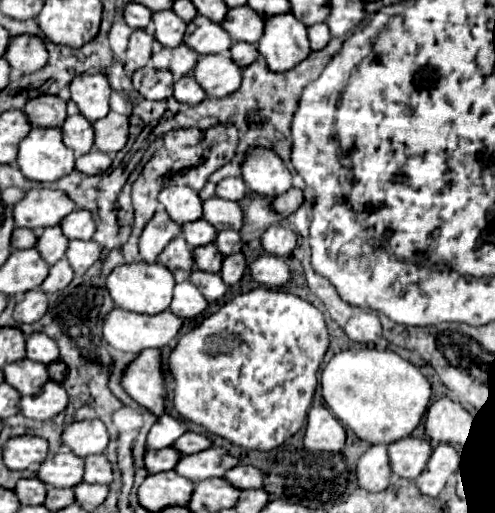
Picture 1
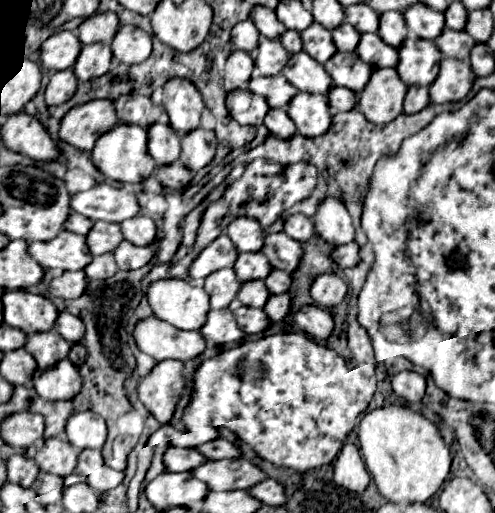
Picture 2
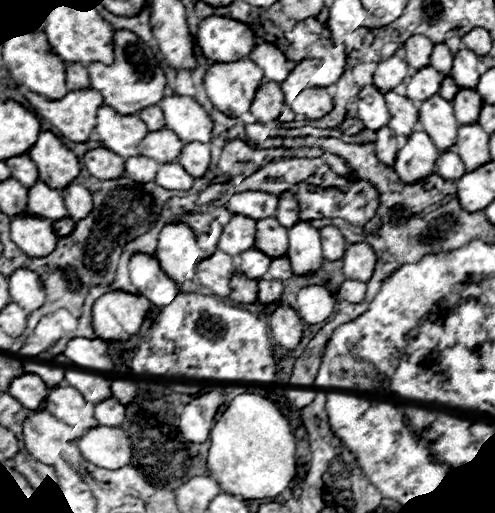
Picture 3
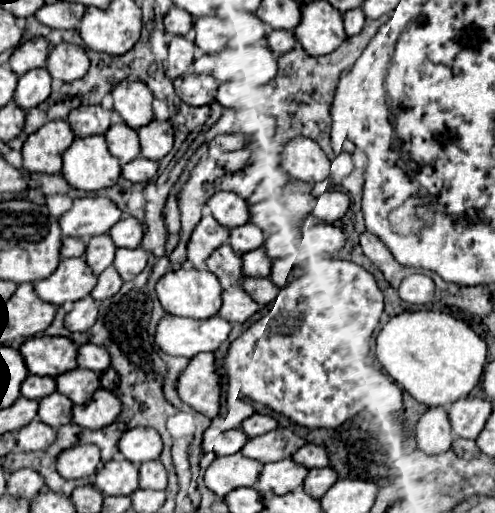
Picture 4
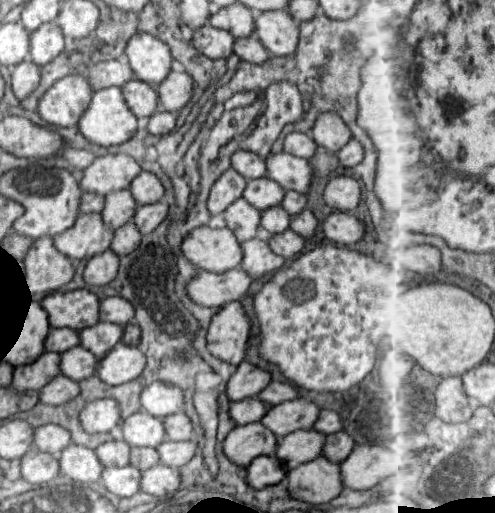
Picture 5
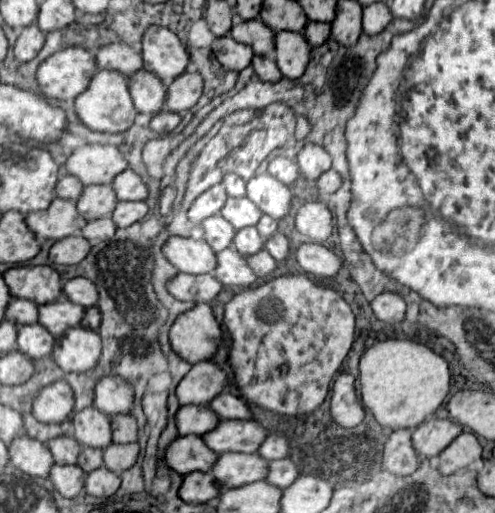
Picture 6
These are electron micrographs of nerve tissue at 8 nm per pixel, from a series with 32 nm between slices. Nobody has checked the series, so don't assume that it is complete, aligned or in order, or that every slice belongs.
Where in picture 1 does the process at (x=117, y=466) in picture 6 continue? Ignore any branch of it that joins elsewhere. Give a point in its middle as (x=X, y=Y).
(x=89, y=497)

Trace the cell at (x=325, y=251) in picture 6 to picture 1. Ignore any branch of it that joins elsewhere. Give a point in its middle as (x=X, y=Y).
(x=269, y=271)

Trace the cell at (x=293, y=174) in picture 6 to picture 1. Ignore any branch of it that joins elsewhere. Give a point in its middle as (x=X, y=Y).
(x=233, y=189)

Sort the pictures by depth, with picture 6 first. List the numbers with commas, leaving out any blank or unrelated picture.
6, 3, 5, 2, 4, 1

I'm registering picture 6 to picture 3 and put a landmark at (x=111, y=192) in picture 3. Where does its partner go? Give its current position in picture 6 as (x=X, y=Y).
(x=93, y=262)

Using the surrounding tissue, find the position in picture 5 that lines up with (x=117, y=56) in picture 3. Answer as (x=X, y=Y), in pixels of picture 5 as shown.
(x=23, y=200)

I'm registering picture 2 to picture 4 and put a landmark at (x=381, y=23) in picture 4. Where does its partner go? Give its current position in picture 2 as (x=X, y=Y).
(x=440, y=108)

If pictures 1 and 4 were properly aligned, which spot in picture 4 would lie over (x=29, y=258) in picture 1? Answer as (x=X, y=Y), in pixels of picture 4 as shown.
(x=76, y=267)

